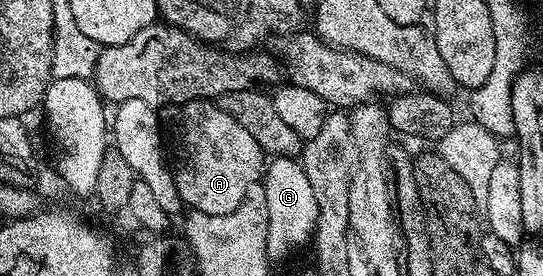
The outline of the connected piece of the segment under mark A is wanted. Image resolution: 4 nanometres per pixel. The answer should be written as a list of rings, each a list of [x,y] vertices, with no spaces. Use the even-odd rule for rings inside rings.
[[[212,101],[165,107],[162,127],[170,140],[170,163],[185,208],[203,214],[229,214],[238,209],[250,185],[261,182],[266,153],[219,105]]]

